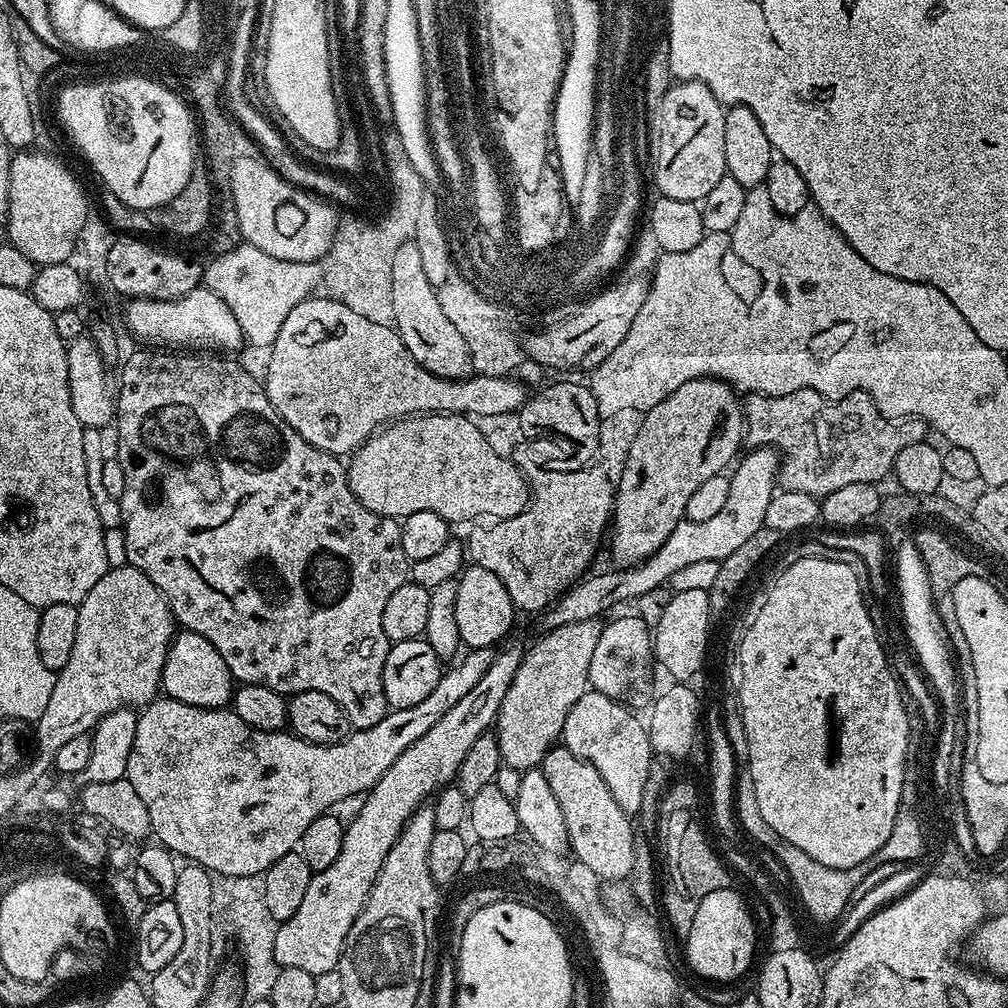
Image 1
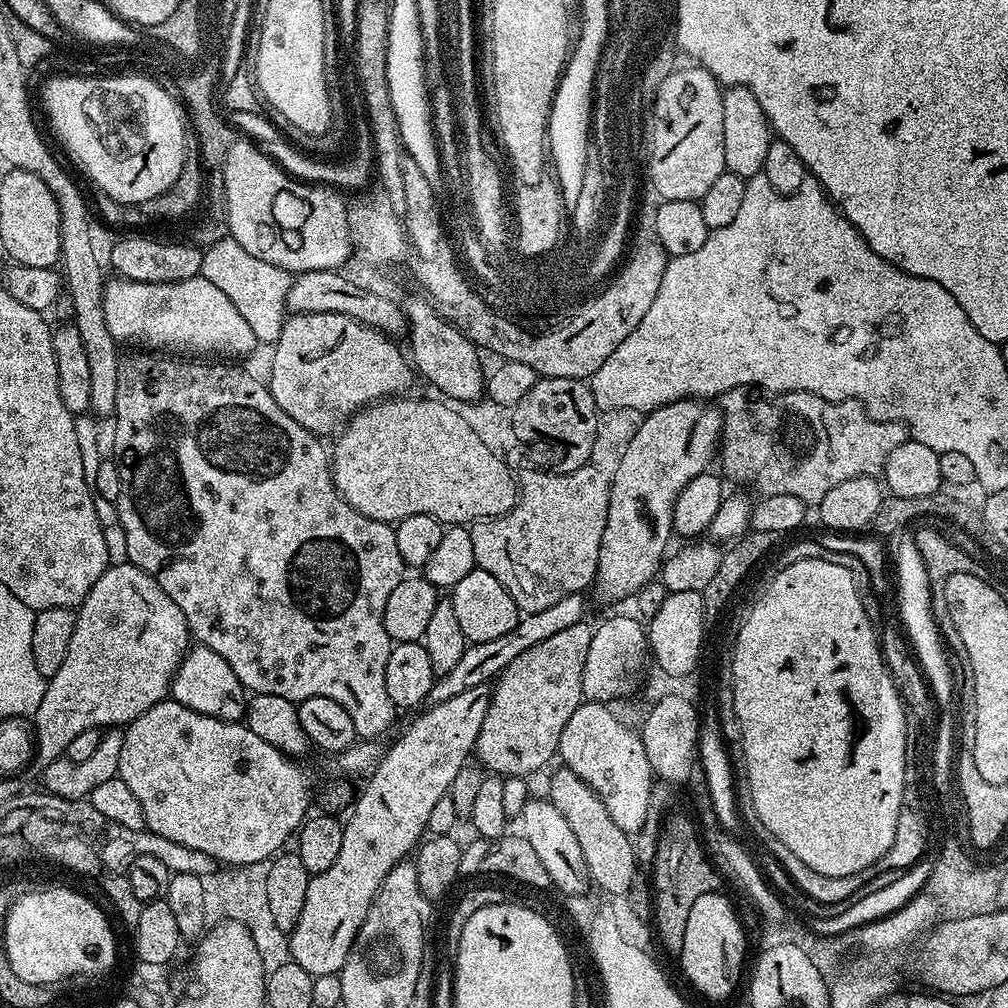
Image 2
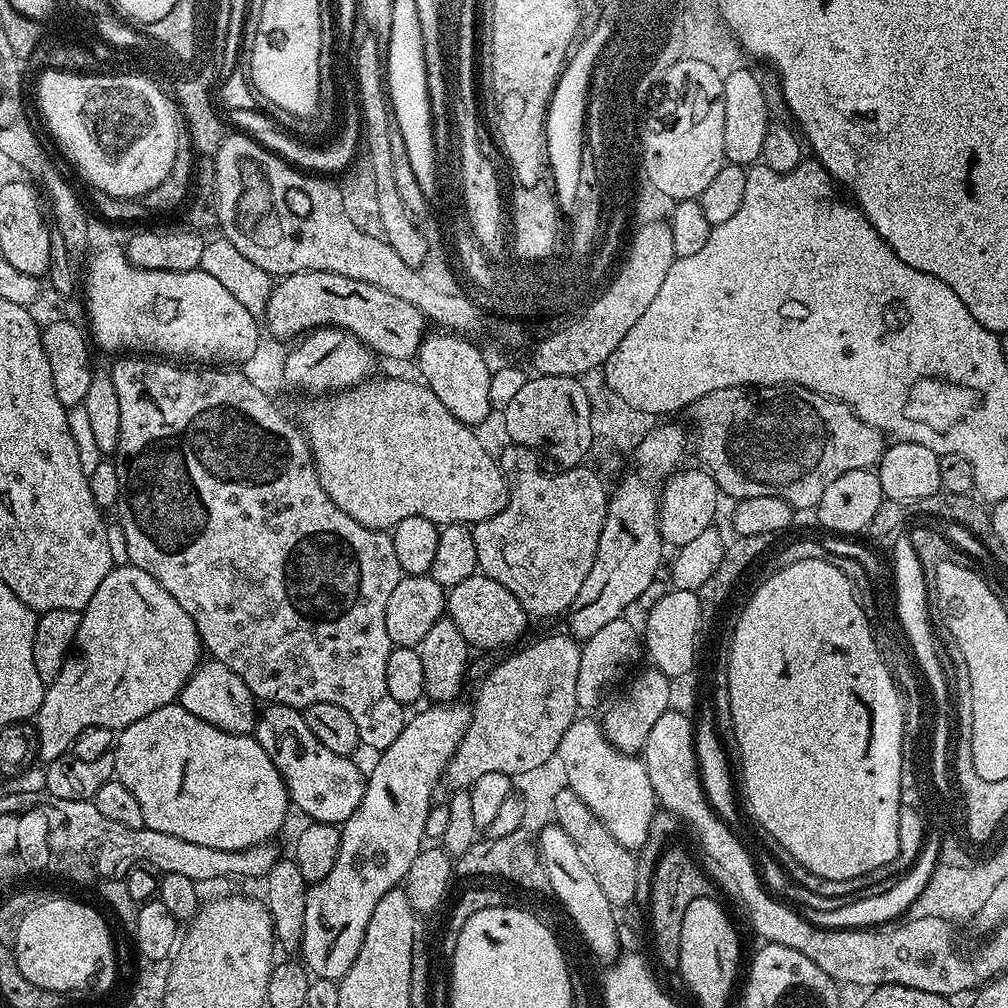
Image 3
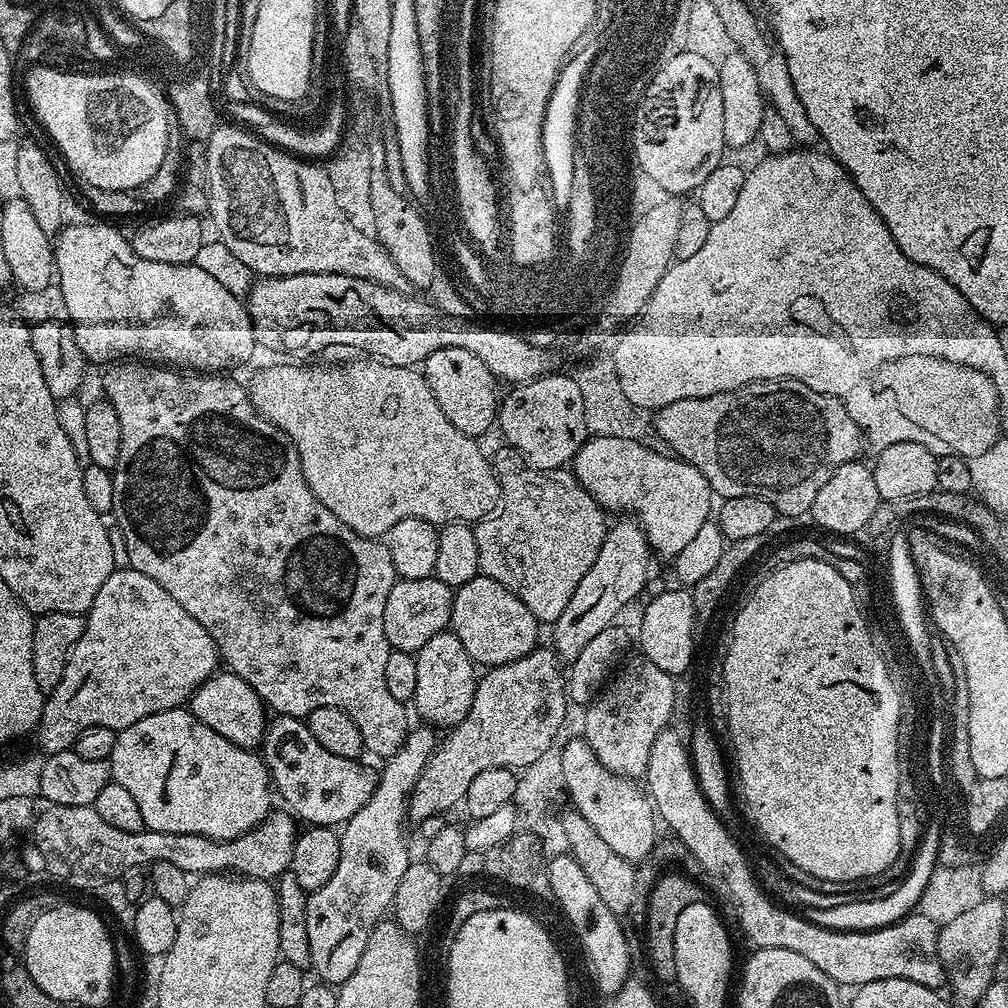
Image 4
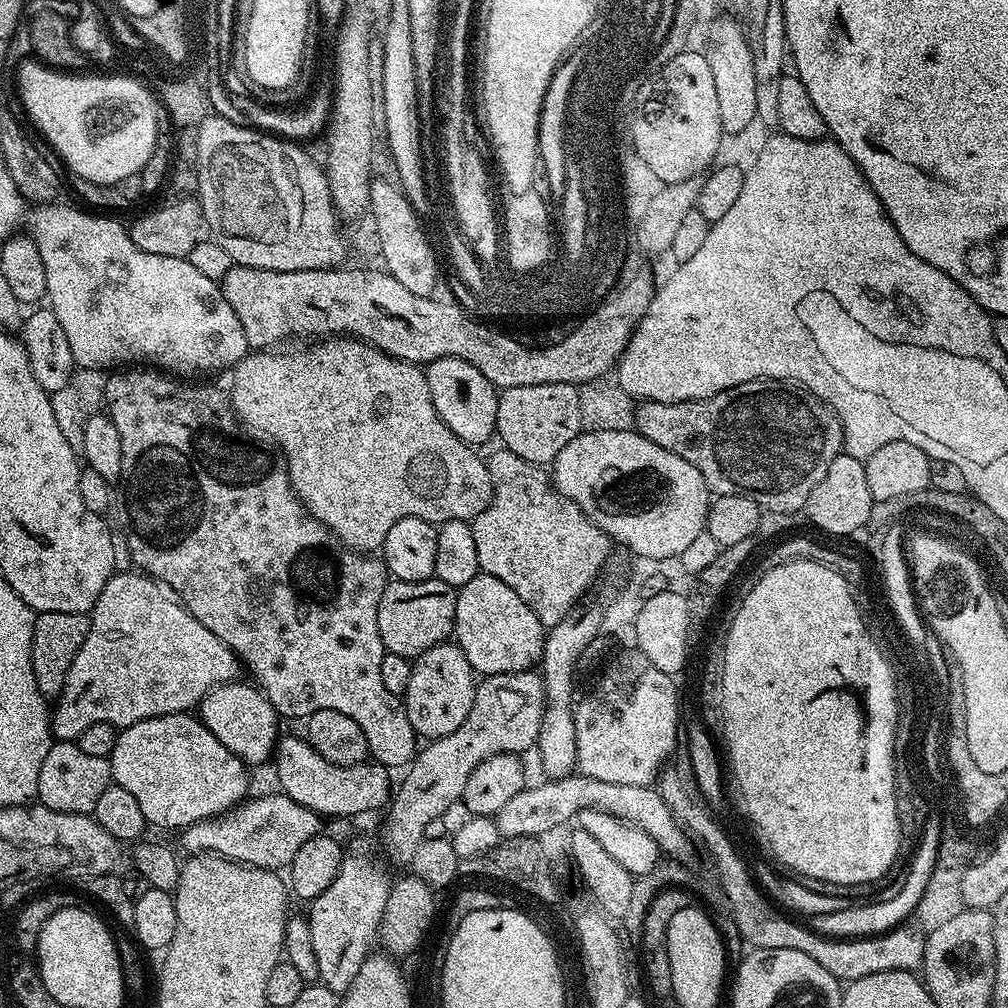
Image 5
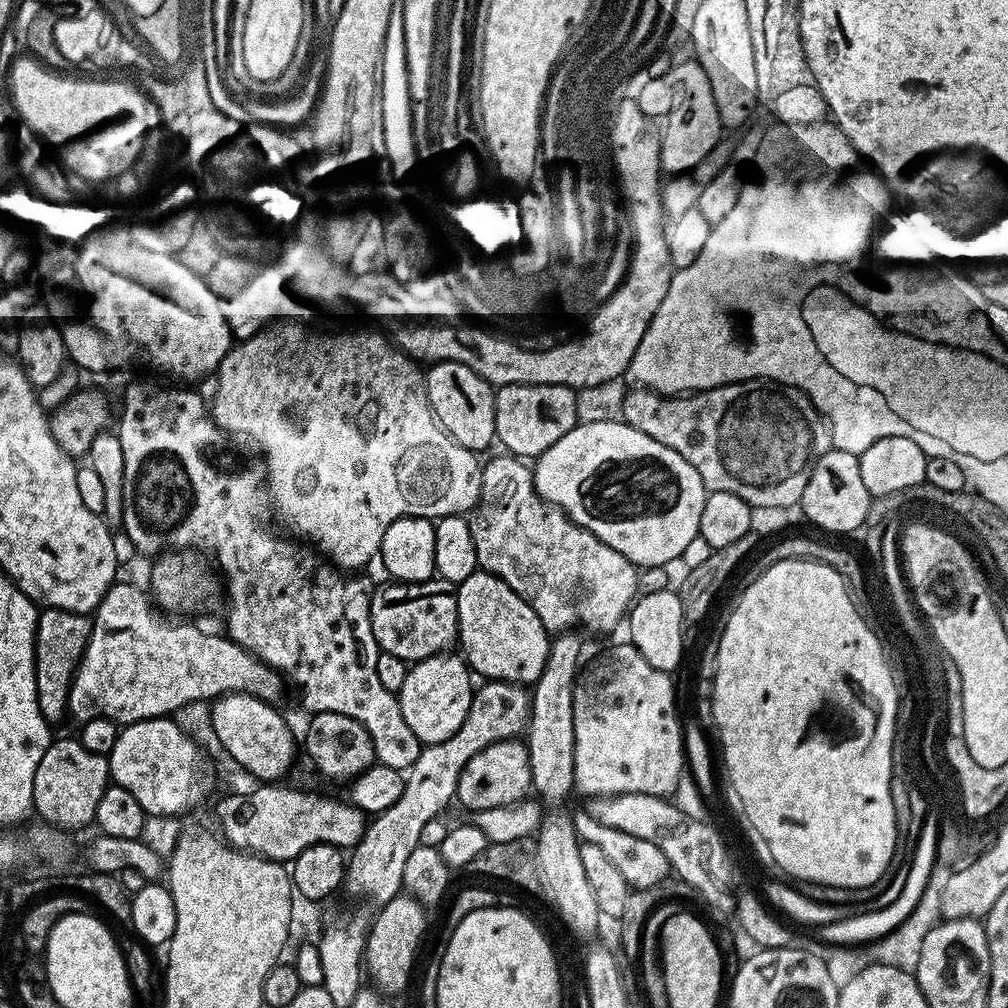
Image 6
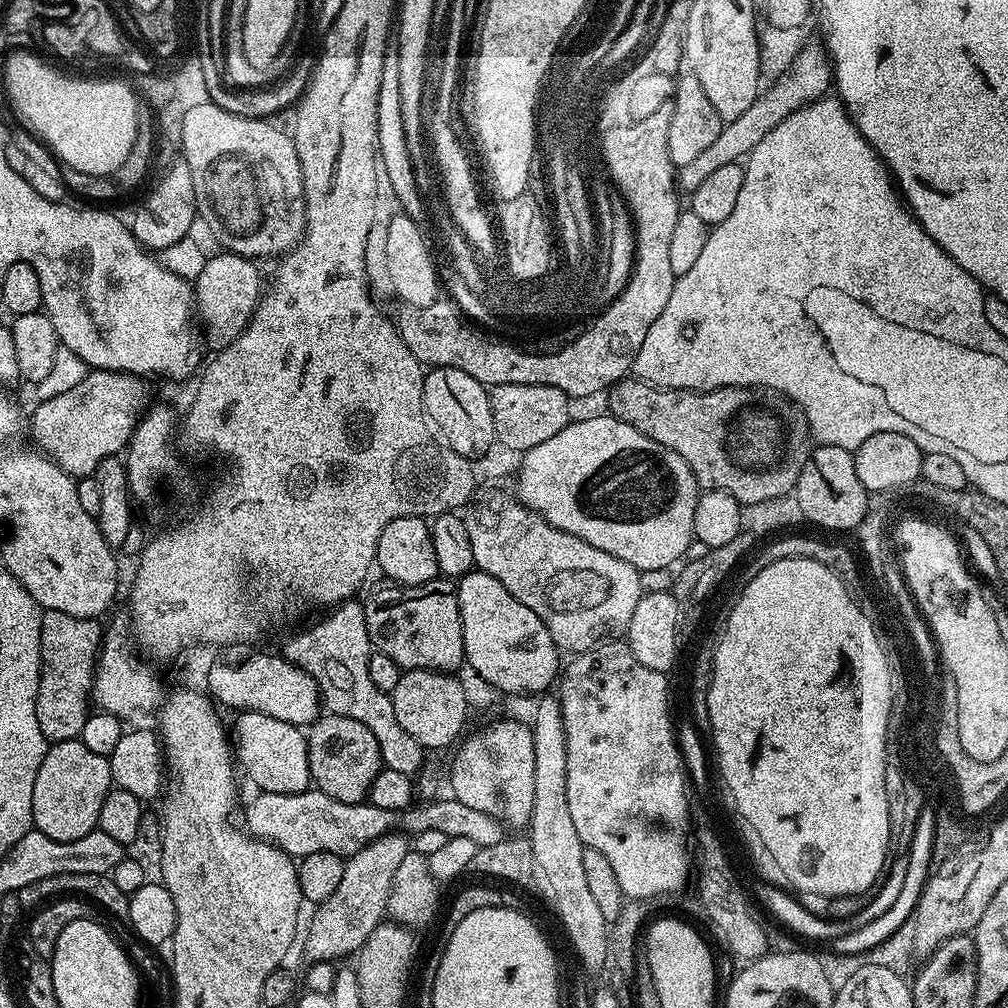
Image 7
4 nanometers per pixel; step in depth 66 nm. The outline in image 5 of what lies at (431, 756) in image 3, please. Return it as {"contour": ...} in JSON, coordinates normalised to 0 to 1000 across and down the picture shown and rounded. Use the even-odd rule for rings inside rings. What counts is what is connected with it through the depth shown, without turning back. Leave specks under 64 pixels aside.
{"contour":[[[353,829],[344,834],[335,871],[331,871],[327,880],[309,894],[307,901],[310,902],[304,905],[312,947],[315,949],[316,975],[335,986],[344,984],[351,970],[355,970],[359,954],[363,954],[370,943],[379,915],[379,903],[383,903],[387,872],[373,854],[373,841],[375,845],[374,834],[372,837],[365,829]]]}

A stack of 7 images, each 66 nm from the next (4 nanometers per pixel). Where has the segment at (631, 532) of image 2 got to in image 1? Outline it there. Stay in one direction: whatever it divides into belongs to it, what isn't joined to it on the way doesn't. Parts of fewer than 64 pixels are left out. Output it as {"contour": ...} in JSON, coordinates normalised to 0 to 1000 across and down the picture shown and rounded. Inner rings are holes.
{"contour":[[[705,373],[677,379],[669,391],[657,395],[653,403],[638,410],[633,431],[625,441],[620,464],[609,480],[605,536],[607,532],[607,552],[612,556],[610,559],[626,562],[649,551],[653,542],[665,534],[669,522],[680,515],[681,498],[685,498],[688,486],[692,486],[696,478],[715,471],[731,455],[735,447],[734,439],[737,441],[739,437],[740,418],[735,394],[725,381],[707,377]]]}

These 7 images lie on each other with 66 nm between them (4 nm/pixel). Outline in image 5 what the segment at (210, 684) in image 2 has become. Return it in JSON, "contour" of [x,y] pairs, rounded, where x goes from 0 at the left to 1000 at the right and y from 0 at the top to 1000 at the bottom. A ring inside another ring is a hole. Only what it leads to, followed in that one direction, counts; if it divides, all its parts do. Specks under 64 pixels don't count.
{"contour":[[[238,678],[218,679],[215,683],[209,683],[197,696],[196,712],[206,721],[208,728],[212,728],[212,732],[224,740],[224,744],[231,746],[243,758],[253,760],[265,754],[267,757],[271,753],[276,733],[274,705],[257,683],[249,678]]]}

